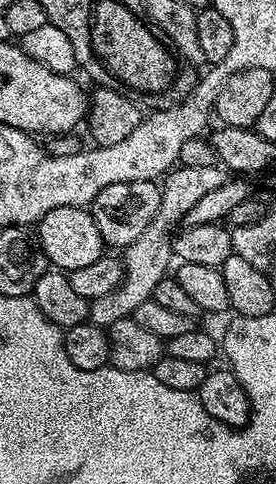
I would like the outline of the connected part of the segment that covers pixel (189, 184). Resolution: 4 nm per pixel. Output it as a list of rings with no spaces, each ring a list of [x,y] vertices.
[[[219,164],[210,168],[190,168],[177,165],[164,175],[160,186],[160,203],[158,212],[154,212],[154,220],[150,220],[150,224],[146,224],[142,236],[138,236],[138,240],[134,240],[134,244],[123,247],[123,282],[110,296],[98,296],[89,301],[89,322],[93,322],[96,326],[110,327],[114,324],[114,320],[131,318],[133,312],[138,308],[138,304],[149,301],[150,292],[159,288],[160,281],[167,274],[169,277],[170,267],[174,262],[172,239],[177,233],[178,227],[183,223],[186,212],[190,212],[190,208],[194,208],[194,203],[198,199],[214,192],[214,188],[222,188],[222,184],[226,184],[228,180],[229,175],[226,173],[225,167]]]

